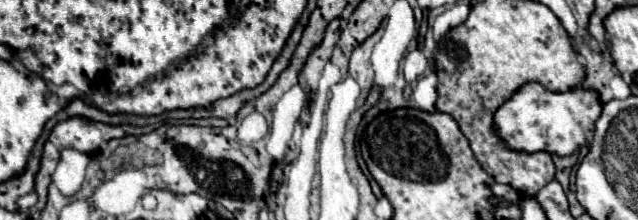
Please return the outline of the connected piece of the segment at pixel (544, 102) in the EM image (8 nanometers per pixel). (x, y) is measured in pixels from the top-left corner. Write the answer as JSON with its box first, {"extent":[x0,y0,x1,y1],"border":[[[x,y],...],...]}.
{"extent":[495,84,601,156],"border":[[[525,84],[517,90],[497,112],[495,126],[497,134],[505,140],[505,144],[513,150],[525,150],[529,154],[547,150],[551,154],[569,156],[579,146],[587,144],[585,128],[595,126],[595,120],[601,114],[601,104],[597,102],[597,94],[593,90],[583,90],[581,86],[563,94],[555,94],[545,90],[541,84]]]}

